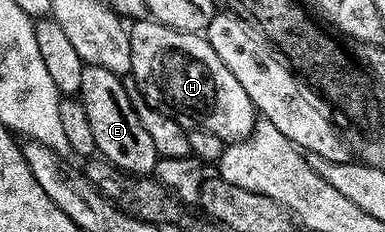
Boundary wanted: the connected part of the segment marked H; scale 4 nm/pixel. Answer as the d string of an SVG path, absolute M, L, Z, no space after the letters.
M145 18L135 21L128 28L128 37L130 38L130 58L132 59L132 71L130 74L138 82L138 86L150 107L162 114L166 114L170 118L174 118L174 122L178 122L178 126L198 131L210 131L211 134L216 134L218 138L225 142L239 142L251 134L252 128L256 125L258 119L256 107L250 102L246 90L242 90L242 85L238 83L238 78L234 78L234 74L230 74L230 70L226 70L226 65L222 62L222 58L218 58L218 54L214 54L214 46L210 46L210 42L203 35L195 32L179 32L173 28L162 26L156 20Z

